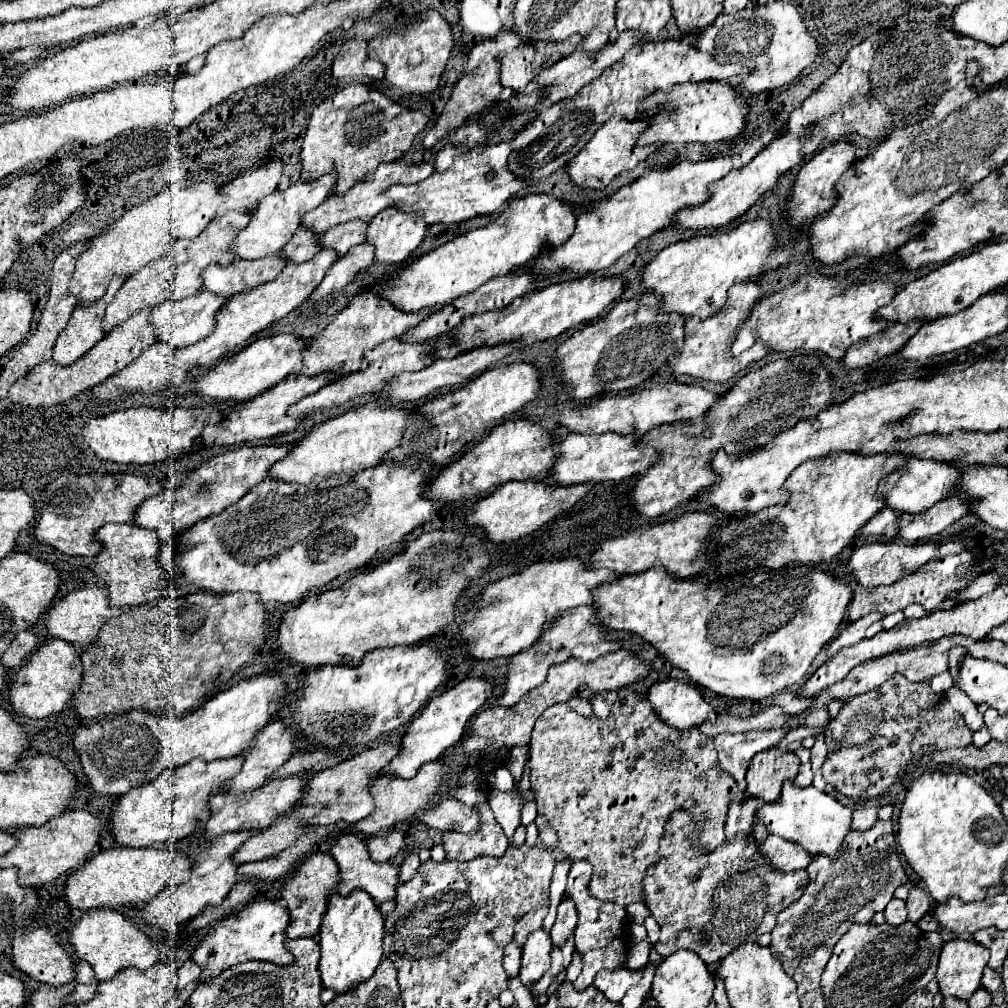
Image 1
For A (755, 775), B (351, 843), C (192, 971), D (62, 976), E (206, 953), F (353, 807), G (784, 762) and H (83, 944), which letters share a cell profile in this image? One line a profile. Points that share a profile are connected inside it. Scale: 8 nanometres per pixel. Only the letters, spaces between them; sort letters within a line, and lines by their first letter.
A G
B
C
D
E
F
H

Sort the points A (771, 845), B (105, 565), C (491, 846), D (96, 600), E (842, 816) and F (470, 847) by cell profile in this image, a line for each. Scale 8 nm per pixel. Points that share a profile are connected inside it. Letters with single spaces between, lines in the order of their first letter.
A
B
C F
D
E

